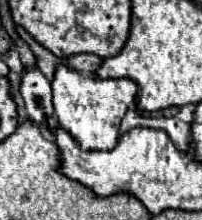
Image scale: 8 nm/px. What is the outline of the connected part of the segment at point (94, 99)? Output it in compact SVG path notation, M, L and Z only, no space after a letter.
M65 63L55 71L55 117L59 125L75 137L81 149L105 149L111 151L119 139L119 123L135 101L137 85L131 79L99 79L85 77Z

